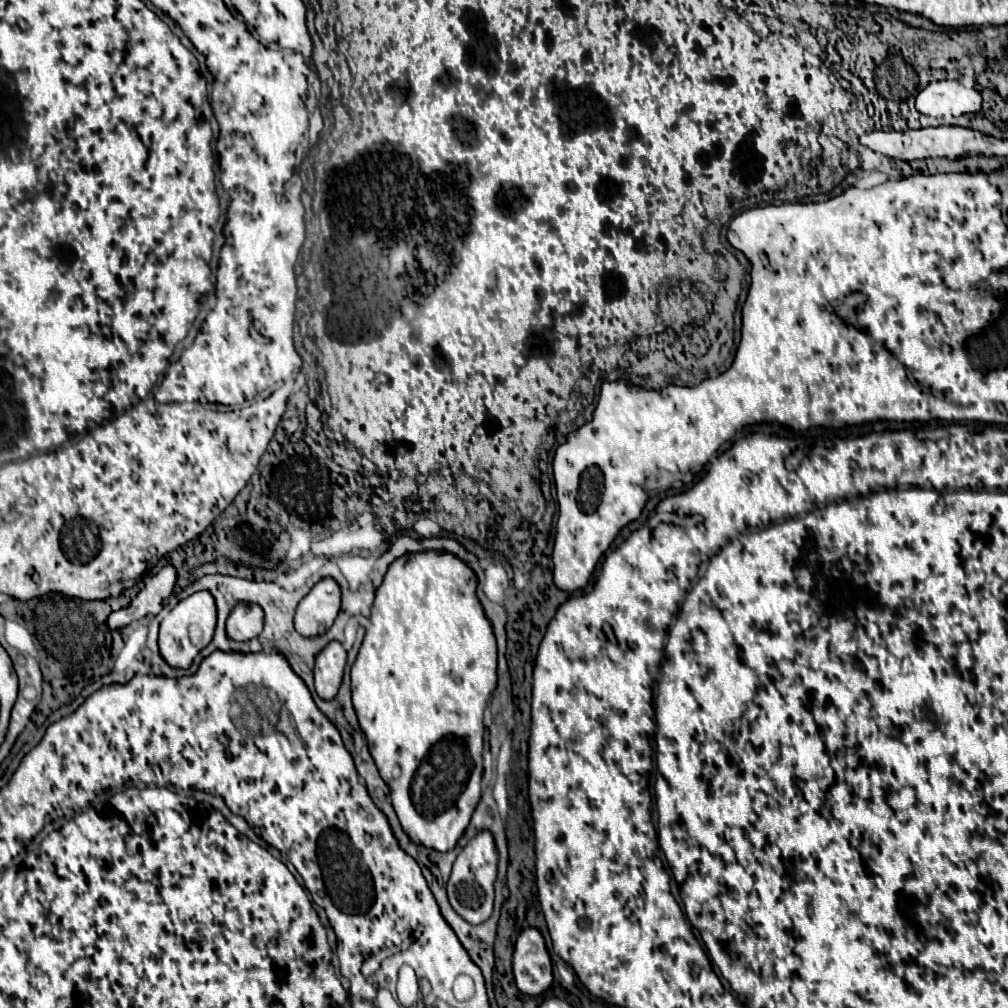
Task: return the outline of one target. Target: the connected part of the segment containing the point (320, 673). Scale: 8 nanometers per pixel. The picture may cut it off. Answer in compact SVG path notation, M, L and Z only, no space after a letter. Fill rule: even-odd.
M328 642L320 654L316 654L316 664L314 664L314 682L316 682L316 692L322 700L330 700L336 696L342 674L346 666L346 650L340 642Z

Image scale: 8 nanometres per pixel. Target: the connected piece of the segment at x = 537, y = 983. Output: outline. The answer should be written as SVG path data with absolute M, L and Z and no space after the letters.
M526 928L514 946L514 978L520 992L538 996L552 984L552 960L546 942L536 928Z

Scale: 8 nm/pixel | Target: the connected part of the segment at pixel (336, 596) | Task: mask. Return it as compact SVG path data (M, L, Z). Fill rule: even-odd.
M322 578L298 604L294 626L302 636L324 634L340 612L340 586L334 578Z

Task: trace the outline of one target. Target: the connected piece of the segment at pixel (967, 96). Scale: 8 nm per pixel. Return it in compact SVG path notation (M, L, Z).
M958 80L930 82L916 96L916 110L928 116L960 116L978 112L982 96L976 88L966 88Z

